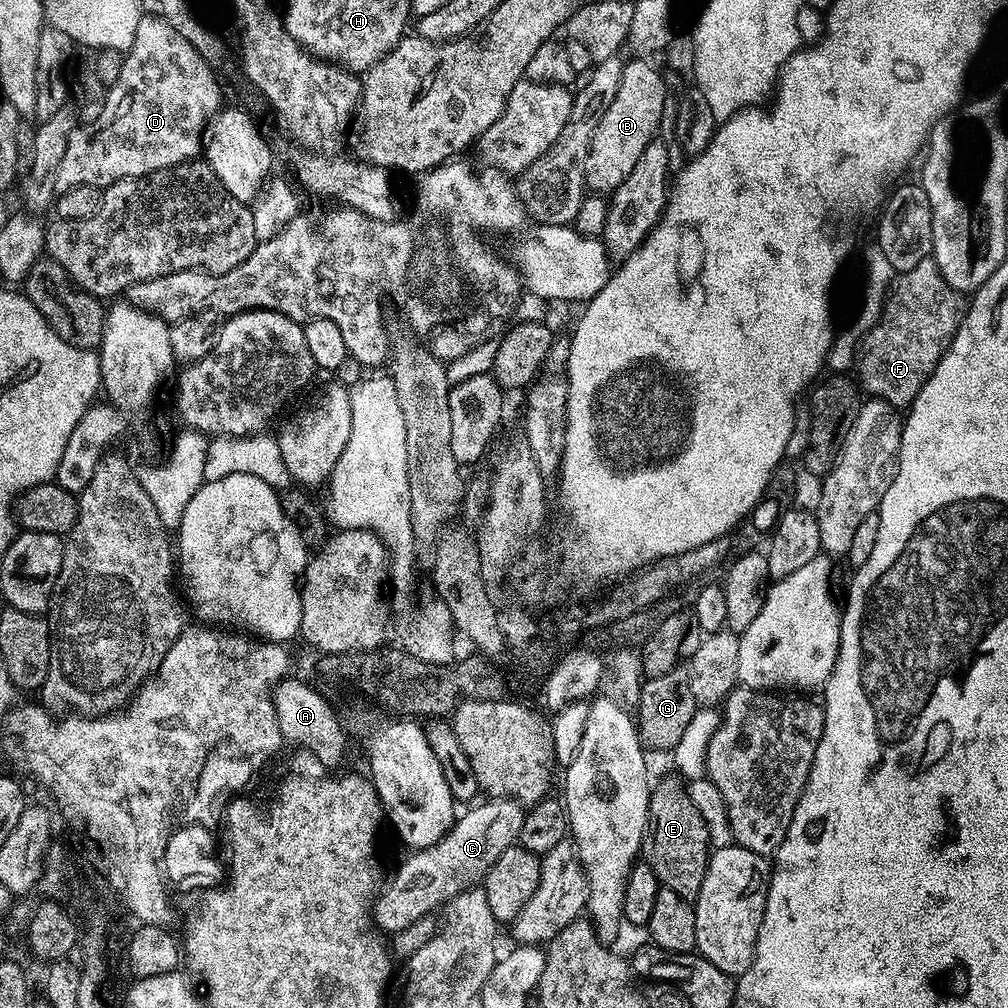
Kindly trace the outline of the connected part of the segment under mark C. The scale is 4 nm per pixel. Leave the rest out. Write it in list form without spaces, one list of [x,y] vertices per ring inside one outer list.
[[[490,798],[474,807],[469,807],[469,812],[465,816],[463,813],[437,844],[408,854],[412,856],[401,862],[392,881],[383,885],[374,902],[374,922],[381,931],[404,931],[418,918],[435,913],[439,904],[447,905],[459,892],[479,885],[494,862],[517,843],[524,821],[523,805],[515,800]]]

